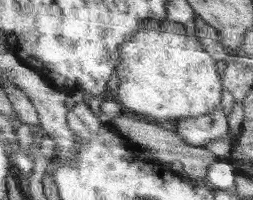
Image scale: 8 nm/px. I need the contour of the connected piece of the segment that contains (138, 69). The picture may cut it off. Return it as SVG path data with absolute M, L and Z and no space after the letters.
M168 20L144 23L144 29L121 47L117 77L119 89L114 99L122 105L124 112L143 114L159 122L175 122L215 110L224 85L224 81L219 81L219 71L211 53L203 51L194 36L177 33Z

